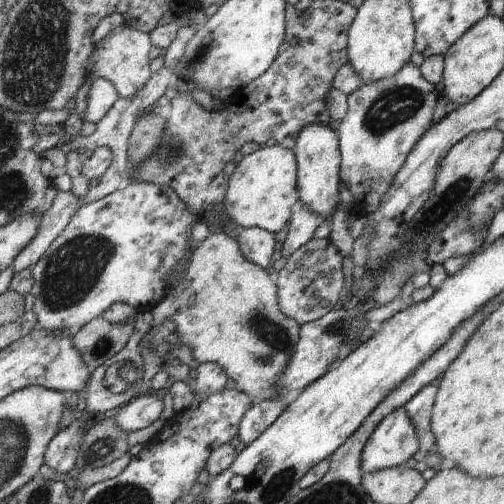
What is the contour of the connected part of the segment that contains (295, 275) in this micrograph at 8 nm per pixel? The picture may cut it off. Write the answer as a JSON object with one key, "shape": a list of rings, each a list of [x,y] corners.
{"shape":[[[328,237],[311,238],[303,246],[296,248],[277,273],[275,293],[280,311],[299,326],[321,318],[329,312],[336,302],[341,301],[339,297],[339,292],[343,288],[341,260],[342,256]]]}

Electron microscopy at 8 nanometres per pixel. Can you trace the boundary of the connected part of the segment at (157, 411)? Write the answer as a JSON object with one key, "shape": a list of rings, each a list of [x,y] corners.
{"shape":[[[159,392],[159,395],[155,393],[140,395],[131,402],[124,404],[120,411],[115,414],[118,425],[129,433],[155,424],[157,420],[162,418],[165,410],[162,399],[164,394],[165,392]]]}

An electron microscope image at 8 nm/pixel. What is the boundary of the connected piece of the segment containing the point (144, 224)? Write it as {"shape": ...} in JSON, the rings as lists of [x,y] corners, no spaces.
{"shape":[[[133,181],[127,188],[94,203],[82,204],[63,234],[31,269],[34,276],[31,292],[35,298],[33,310],[38,316],[39,328],[77,332],[117,303],[130,304],[139,312],[151,311],[173,290],[177,276],[182,277],[178,284],[183,282],[196,249],[196,246],[191,248],[191,232],[199,220],[176,190],[141,181]]]}

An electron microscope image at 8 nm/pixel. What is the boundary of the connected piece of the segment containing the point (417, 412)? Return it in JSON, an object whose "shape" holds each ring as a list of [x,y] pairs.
{"shape":[[[425,385],[420,388],[402,407],[408,414],[409,422],[412,422],[418,442],[421,448],[428,453],[436,452],[434,434],[430,429],[431,407],[435,398],[437,387]]]}

